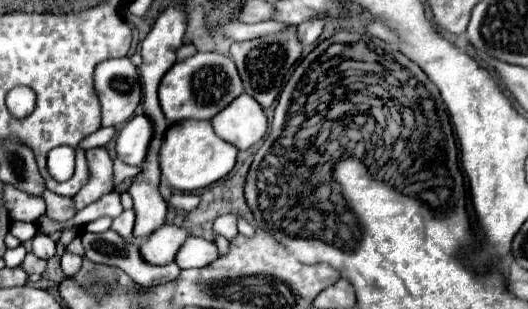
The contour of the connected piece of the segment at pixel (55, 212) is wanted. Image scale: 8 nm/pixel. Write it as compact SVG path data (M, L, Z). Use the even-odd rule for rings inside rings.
M45 192L45 202L47 202L47 216L53 218L53 220L59 220L59 222L65 222L69 218L75 216L75 208L73 208L73 200L71 198L61 198L53 192Z

